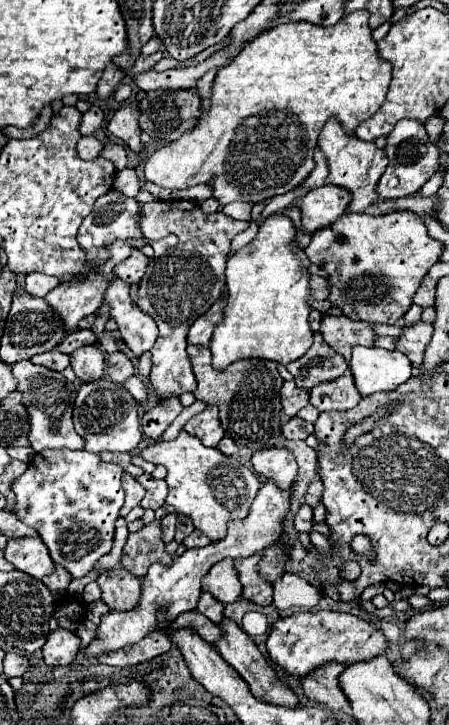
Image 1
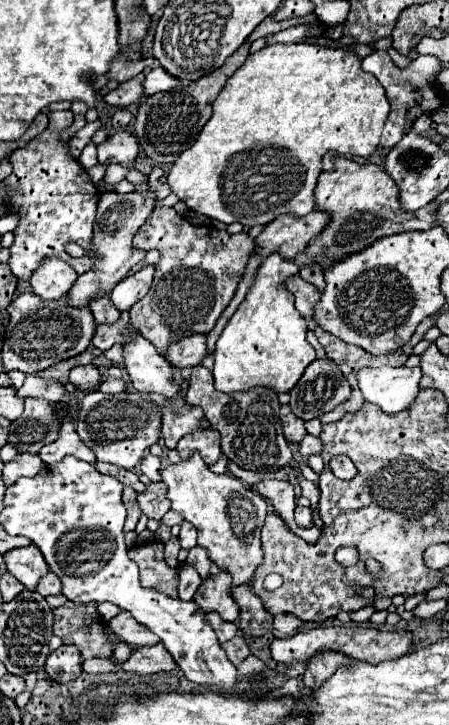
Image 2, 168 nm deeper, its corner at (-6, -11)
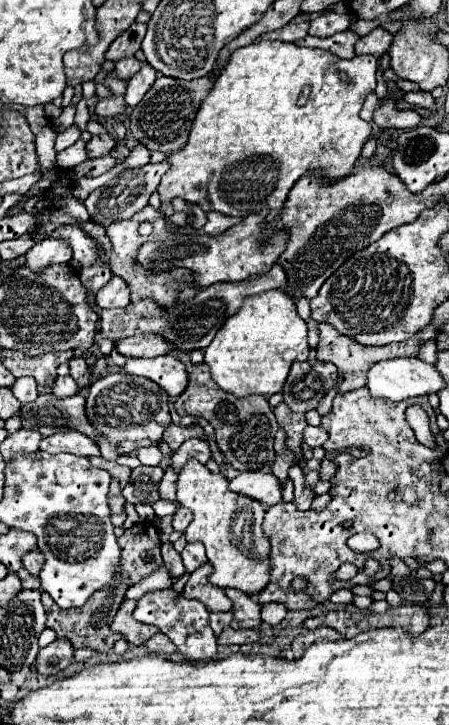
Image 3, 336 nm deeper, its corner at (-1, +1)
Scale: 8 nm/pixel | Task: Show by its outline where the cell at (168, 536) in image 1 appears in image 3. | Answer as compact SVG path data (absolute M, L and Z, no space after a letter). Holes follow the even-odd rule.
M165 542L161 546L161 556L163 556L163 564L165 564L165 568L167 568L167 572L169 572L169 576L173 580L177 580L177 578L181 578L185 574L181 556L175 552L175 548L173 548L171 542Z

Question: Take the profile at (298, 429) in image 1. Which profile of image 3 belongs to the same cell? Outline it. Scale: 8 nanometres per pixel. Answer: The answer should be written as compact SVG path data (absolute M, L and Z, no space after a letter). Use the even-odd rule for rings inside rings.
M307 426L305 428L305 444L311 446L311 448L317 448L317 446L323 446L323 442L327 440L327 430L325 428L313 428L313 426Z

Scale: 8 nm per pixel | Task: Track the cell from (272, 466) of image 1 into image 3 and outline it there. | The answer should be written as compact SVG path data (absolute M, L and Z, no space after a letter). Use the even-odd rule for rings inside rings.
M243 472L229 480L229 490L261 502L263 506L275 506L281 502L281 486L273 474Z

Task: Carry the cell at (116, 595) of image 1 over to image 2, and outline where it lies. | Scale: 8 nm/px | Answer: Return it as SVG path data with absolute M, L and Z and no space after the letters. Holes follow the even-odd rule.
M120 610L120 614L116 614L108 626L112 628L112 632L116 632L124 642L132 644L134 648L140 646L150 646L150 644L158 644L158 636L154 632L150 632L144 624L136 622L134 616L130 616L130 612Z

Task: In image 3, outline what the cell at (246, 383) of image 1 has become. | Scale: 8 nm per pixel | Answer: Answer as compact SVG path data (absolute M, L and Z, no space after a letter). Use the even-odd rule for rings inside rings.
M187 364L189 372L189 386L187 390L175 400L175 412L179 416L199 416L207 420L215 428L217 446L223 452L225 460L239 472L271 472L271 464L275 460L273 438L277 432L277 420L271 412L267 398L263 396L245 396L233 398L229 392L221 390L211 374L207 364Z

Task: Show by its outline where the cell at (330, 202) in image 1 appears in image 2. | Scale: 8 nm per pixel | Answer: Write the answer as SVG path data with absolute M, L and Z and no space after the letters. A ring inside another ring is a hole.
M314 210L306 216L282 214L272 220L256 238L256 252L262 258L266 258L268 252L280 252L284 258L292 260L318 234L322 234L328 224L330 214L326 214L324 210Z

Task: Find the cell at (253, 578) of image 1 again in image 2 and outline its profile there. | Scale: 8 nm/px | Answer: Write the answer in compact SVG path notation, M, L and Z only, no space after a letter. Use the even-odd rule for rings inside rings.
M240 584L232 588L232 596L240 606L240 630L250 636L264 636L272 630L274 616L264 608L262 600L252 592L250 584Z

